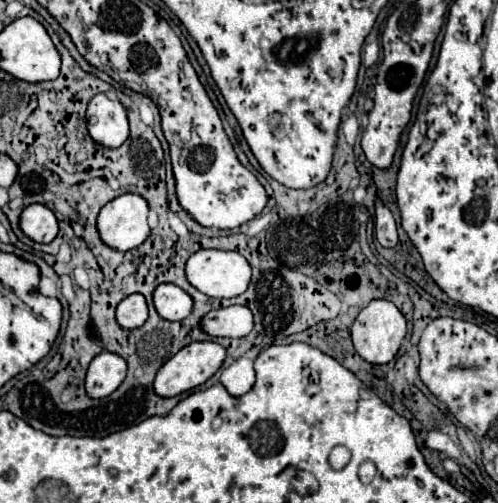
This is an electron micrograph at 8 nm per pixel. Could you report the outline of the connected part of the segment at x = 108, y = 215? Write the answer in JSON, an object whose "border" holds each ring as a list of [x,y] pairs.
{"border":[[[125,193],[115,197],[101,209],[97,219],[97,229],[103,243],[119,251],[139,247],[151,233],[147,213],[149,205],[141,195]]]}

